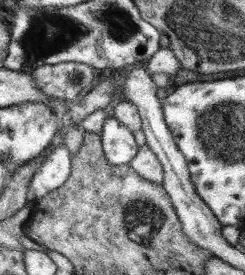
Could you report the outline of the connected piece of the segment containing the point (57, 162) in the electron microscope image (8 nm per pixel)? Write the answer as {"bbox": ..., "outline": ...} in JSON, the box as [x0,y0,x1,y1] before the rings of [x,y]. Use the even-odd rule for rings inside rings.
{"bbox":[27,143,72,202],"outline":[[[63,143],[55,145],[45,162],[37,169],[37,173],[33,175],[27,191],[28,200],[36,202],[51,191],[65,185],[71,173],[71,162],[72,156],[67,147]]]}

